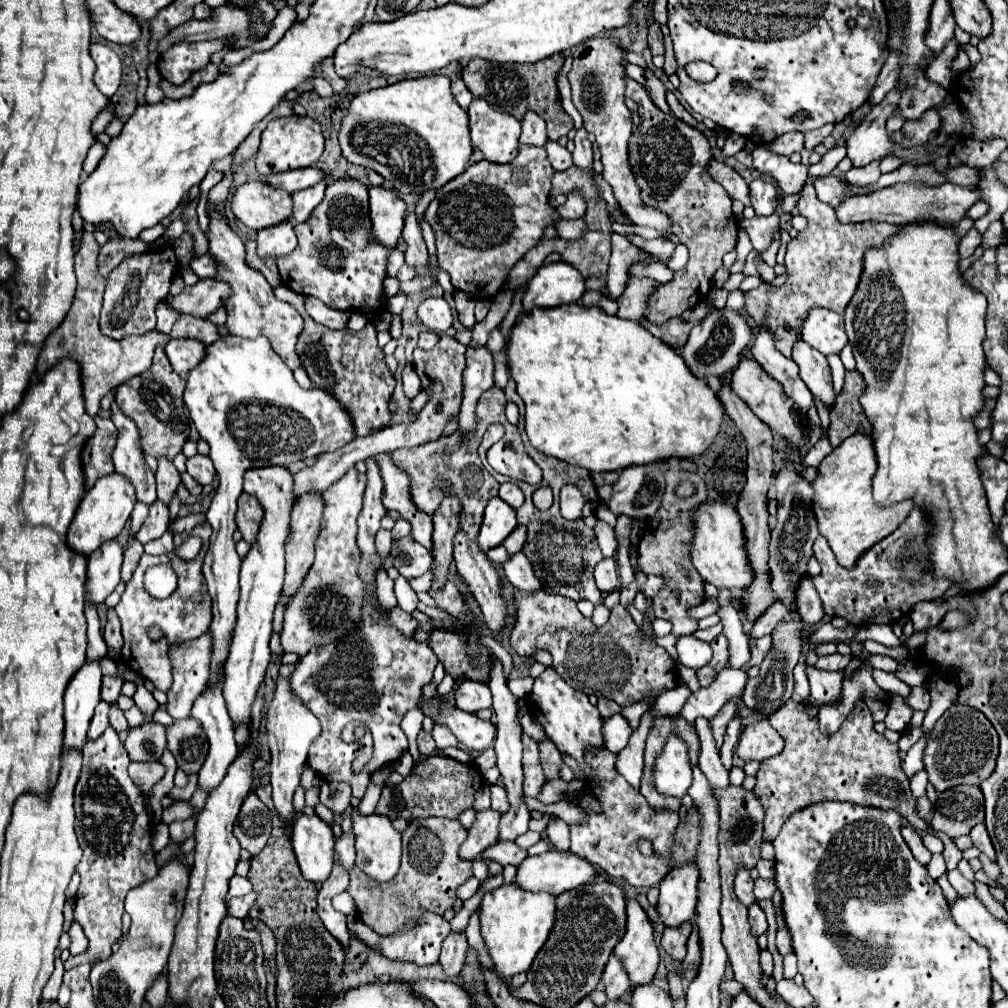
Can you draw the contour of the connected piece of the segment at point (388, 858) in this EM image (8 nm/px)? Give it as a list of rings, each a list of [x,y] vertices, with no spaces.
[[[354,807],[350,817],[356,837],[356,867],[376,881],[390,881],[400,867],[400,833],[384,815],[360,815],[358,807]]]

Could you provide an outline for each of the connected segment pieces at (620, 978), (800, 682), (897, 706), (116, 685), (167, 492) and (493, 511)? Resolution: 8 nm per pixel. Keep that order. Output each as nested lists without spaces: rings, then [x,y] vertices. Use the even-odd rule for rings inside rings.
[[[610,955],[610,961],[604,969],[602,981],[606,985],[606,993],[608,993],[610,1001],[624,997],[630,987],[630,977],[628,977],[628,971],[624,969],[624,961],[618,959],[616,955]]]
[[[802,656],[802,660],[800,663],[794,667],[793,675],[794,675],[794,696],[798,697],[798,699],[807,699],[810,696],[810,686],[808,679],[806,679],[806,675],[804,675],[804,657]]]
[[[890,693],[888,697],[888,715],[884,719],[886,727],[892,729],[892,731],[906,731],[908,725],[910,725],[910,719],[912,719],[912,709],[908,707],[908,703],[896,695],[896,693]]]
[[[118,673],[116,677],[110,677],[106,675],[102,679],[102,699],[108,701],[108,703],[116,703],[116,699],[120,697],[120,687],[122,687],[124,679],[122,679],[122,673]]]
[[[168,459],[158,461],[158,471],[156,471],[156,483],[158,483],[158,501],[164,505],[170,505],[172,497],[176,495],[176,489],[180,485],[180,473]]]
[[[492,497],[486,505],[484,519],[478,531],[478,545],[482,551],[488,551],[496,545],[500,545],[512,529],[518,525],[516,521],[516,511],[508,507],[500,497]]]

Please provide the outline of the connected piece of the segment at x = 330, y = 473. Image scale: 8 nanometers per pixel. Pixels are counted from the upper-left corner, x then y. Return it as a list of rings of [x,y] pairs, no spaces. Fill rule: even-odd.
[[[442,335],[440,341],[436,343],[436,347],[430,349],[430,351],[424,351],[424,349],[416,347],[414,353],[412,353],[412,365],[414,365],[414,371],[420,375],[422,389],[430,393],[430,399],[426,401],[426,405],[420,411],[418,419],[408,423],[408,425],[400,423],[400,425],[390,425],[386,429],[372,431],[366,437],[354,437],[350,443],[346,443],[338,451],[320,455],[314,467],[306,467],[300,473],[296,473],[296,499],[302,493],[308,493],[308,491],[320,491],[320,493],[326,491],[350,467],[354,467],[356,461],[362,461],[366,457],[380,455],[380,453],[390,453],[390,451],[400,449],[400,447],[418,447],[418,445],[424,445],[424,443],[440,439],[440,435],[446,429],[446,425],[452,419],[458,419],[458,415],[460,415],[462,371],[464,371],[464,363],[466,363],[464,353],[466,353],[466,345],[456,341],[452,335]]]

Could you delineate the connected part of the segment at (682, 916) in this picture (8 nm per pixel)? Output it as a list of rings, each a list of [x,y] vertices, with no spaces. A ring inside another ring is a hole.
[[[682,863],[666,875],[660,883],[660,899],[656,905],[664,925],[676,927],[692,919],[696,907],[696,883],[698,867],[694,863]]]

